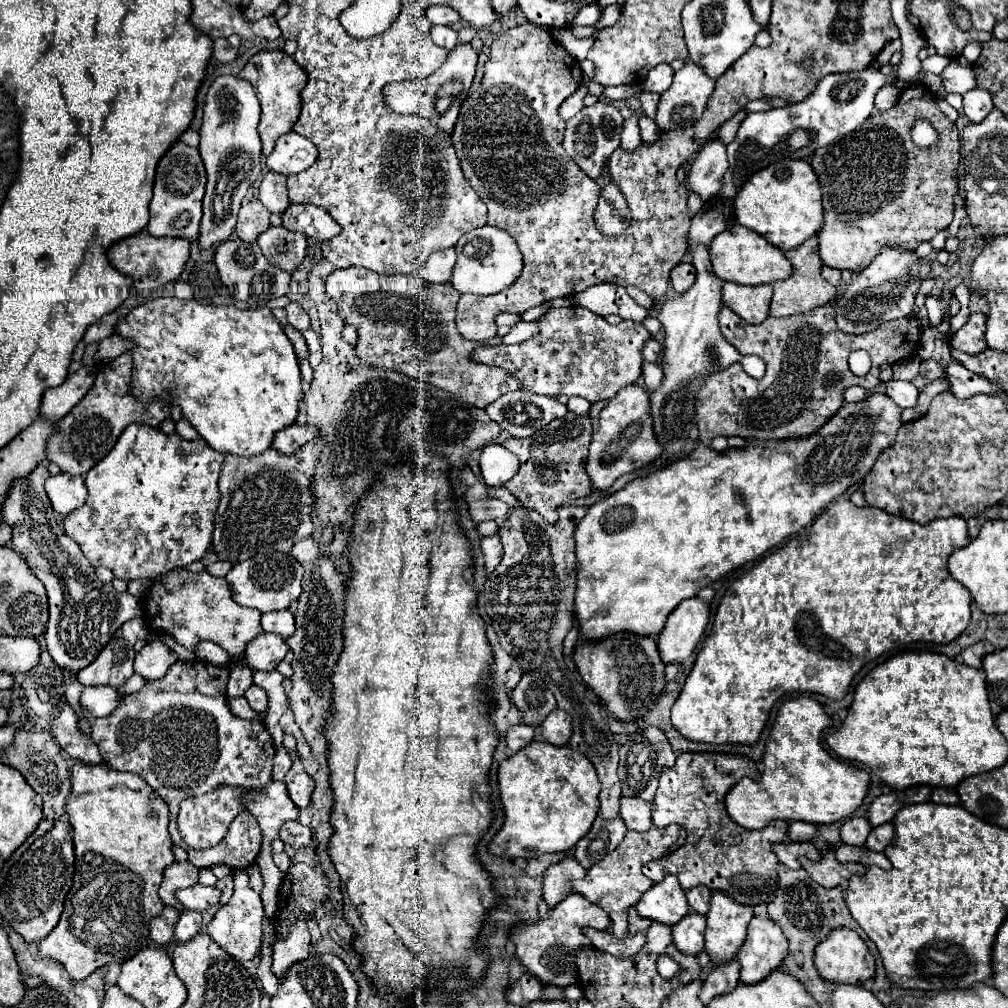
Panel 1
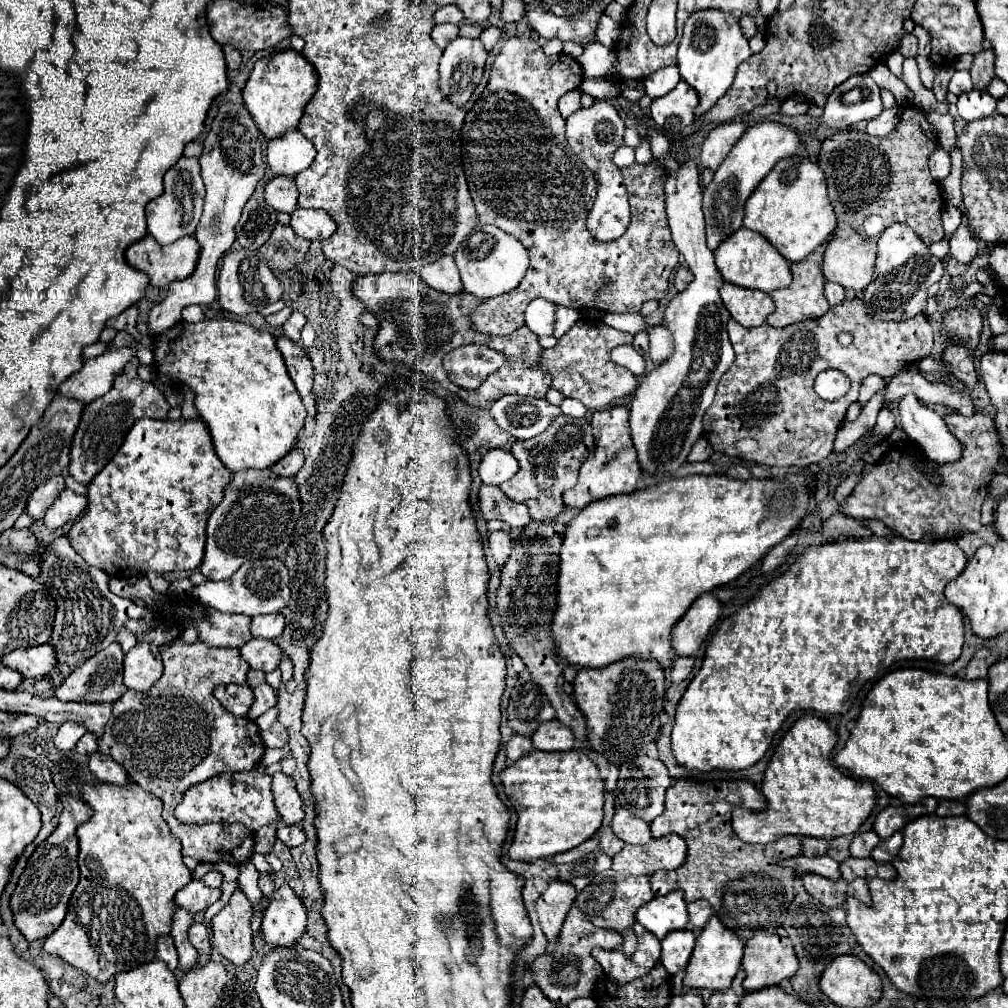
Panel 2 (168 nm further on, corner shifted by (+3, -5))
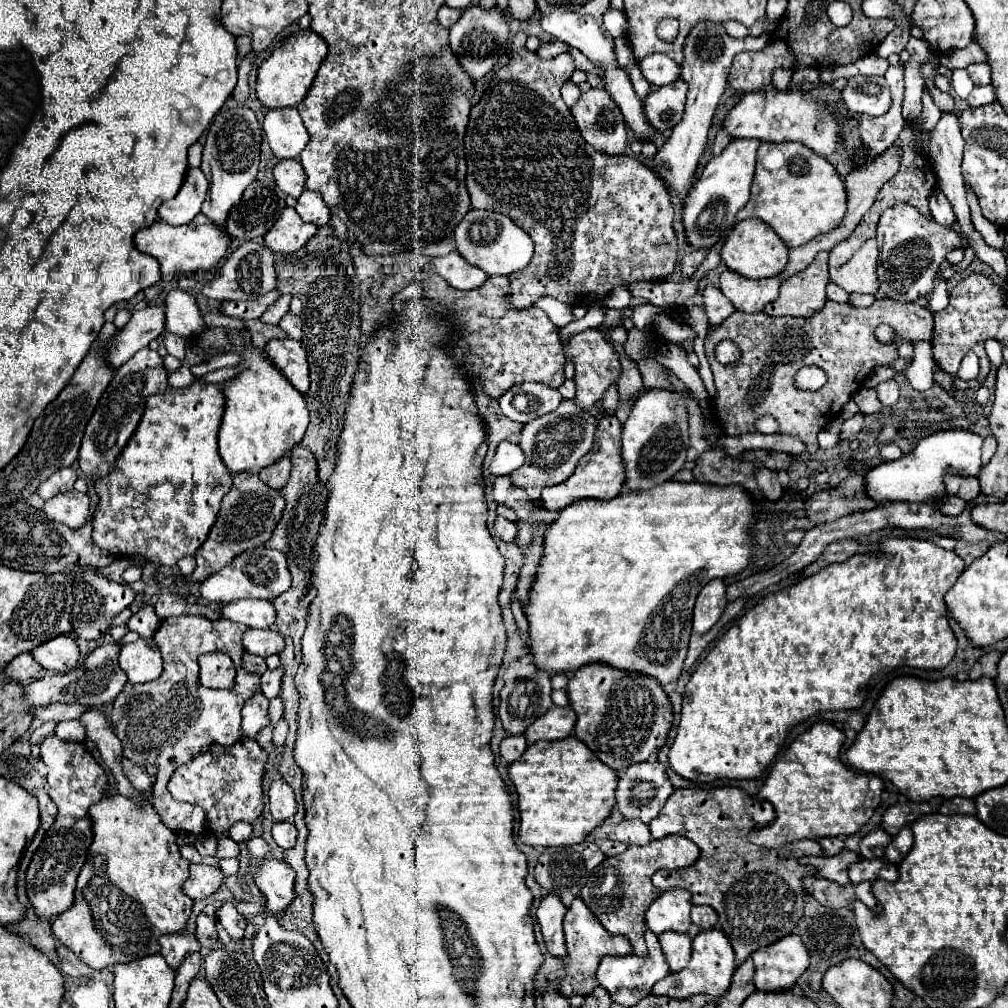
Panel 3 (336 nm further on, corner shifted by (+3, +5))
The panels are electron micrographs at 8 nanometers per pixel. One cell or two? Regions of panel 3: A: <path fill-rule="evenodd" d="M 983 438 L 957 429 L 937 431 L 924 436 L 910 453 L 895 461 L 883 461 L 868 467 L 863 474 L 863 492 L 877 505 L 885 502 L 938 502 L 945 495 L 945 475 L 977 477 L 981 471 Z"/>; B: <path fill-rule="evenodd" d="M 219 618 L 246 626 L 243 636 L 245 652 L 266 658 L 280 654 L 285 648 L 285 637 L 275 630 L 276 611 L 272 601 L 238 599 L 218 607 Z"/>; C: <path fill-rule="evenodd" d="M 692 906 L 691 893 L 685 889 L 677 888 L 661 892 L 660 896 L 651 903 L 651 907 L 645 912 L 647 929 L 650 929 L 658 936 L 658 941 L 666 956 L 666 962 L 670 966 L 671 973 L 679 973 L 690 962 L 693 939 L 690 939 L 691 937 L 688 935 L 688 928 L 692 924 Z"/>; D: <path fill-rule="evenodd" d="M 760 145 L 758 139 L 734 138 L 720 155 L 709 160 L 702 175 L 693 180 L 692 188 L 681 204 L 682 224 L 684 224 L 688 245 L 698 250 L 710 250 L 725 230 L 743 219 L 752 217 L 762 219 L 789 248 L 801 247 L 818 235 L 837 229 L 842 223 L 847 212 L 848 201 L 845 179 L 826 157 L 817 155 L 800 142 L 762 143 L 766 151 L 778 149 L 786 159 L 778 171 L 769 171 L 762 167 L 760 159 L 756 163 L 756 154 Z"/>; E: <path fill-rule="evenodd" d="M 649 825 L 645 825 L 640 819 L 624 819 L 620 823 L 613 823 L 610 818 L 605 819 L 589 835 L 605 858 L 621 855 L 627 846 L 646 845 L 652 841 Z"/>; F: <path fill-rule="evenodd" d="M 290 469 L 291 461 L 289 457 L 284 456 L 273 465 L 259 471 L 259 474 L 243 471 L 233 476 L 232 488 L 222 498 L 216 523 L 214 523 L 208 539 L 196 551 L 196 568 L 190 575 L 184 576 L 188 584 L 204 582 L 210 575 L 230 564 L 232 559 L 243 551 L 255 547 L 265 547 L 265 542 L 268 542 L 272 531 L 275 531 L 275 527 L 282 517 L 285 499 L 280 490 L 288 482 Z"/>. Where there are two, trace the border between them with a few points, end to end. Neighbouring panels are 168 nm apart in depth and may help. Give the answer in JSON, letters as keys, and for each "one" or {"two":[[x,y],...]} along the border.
{"A":"one","B":{"two":[[247,628],[261,628],[274,628]]},"C":{"two":[[687,934],[668,930],[657,935]]},"D":{"two":[[756,163],[751,178],[749,198],[735,215],[734,220],[736,222]]},"E":{"two":[[592,840],[608,838],[618,840],[626,846]]},"F":{"two":[[257,474],[261,480],[273,489],[279,490]]}}

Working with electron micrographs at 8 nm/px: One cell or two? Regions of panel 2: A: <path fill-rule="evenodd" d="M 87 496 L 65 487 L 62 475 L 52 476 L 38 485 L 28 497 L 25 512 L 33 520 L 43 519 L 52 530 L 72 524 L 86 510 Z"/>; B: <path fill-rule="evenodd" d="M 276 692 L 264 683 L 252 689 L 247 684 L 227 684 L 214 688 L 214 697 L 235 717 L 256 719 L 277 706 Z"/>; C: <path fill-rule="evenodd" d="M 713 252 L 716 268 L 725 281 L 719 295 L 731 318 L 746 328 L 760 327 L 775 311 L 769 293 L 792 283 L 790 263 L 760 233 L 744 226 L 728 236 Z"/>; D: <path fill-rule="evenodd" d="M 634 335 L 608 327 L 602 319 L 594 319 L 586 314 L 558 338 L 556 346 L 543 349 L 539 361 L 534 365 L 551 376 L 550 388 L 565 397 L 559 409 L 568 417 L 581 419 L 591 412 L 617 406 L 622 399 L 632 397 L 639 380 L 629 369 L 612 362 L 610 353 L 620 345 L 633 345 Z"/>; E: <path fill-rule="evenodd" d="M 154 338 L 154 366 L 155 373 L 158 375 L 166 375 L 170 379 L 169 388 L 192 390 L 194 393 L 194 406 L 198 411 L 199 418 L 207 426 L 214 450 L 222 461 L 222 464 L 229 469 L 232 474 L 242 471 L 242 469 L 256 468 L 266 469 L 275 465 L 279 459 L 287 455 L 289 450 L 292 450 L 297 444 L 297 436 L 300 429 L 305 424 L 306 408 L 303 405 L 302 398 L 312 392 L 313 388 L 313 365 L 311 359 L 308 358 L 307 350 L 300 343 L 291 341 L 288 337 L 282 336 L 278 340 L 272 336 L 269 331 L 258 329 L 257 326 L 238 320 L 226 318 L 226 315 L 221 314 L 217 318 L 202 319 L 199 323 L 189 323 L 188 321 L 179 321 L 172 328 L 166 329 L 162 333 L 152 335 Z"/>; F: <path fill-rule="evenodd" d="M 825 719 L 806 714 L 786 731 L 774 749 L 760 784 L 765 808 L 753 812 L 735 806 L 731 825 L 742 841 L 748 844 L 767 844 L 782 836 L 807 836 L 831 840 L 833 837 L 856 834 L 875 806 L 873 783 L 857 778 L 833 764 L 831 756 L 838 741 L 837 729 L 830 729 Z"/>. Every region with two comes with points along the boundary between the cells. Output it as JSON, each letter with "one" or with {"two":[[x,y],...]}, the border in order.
{"A":{"two":[[65,488],[45,510],[43,518]]},"B":{"two":[[252,689],[252,699],[246,714],[247,717]]},"C":{"two":[[725,282],[732,282],[739,286],[751,287],[768,293]]},"D":{"two":[[565,398],[571,397],[579,400],[590,412]]},"E":{"two":[[277,340],[275,342],[276,348],[283,357],[287,373],[300,398]]},"F":"one"}

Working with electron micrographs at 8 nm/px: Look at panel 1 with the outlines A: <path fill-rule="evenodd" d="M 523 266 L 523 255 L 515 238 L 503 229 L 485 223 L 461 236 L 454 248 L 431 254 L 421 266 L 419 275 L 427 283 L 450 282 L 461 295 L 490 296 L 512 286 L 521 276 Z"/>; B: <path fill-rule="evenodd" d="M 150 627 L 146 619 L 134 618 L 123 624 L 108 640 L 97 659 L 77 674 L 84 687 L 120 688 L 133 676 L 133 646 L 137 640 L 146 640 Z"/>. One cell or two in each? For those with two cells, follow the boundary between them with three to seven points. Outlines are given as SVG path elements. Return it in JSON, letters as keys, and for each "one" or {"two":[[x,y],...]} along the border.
{"A":{"two":[[454,248],[455,263],[450,281]]},"B":"one"}

